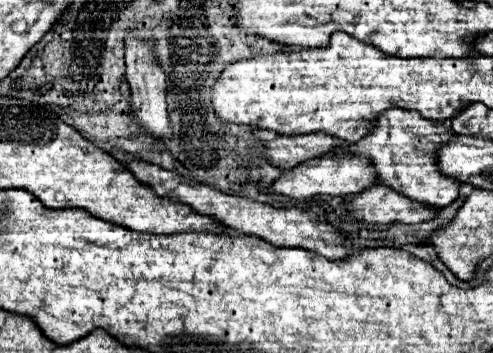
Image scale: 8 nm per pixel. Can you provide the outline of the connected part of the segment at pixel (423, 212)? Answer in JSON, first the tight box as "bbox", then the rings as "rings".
{"bbox":[346,184,434,224],"rings":[[[374,184],[356,194],[352,200],[346,200],[346,208],[354,220],[376,224],[416,224],[434,218],[432,208],[414,202],[382,184]]]}

